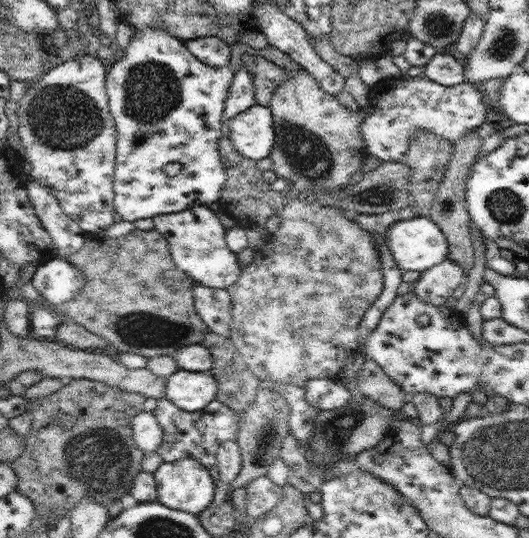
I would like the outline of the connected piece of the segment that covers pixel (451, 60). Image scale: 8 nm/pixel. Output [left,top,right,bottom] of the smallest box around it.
[424,52,464,86]

